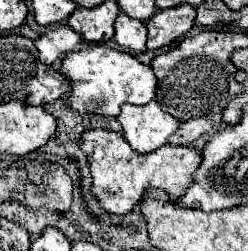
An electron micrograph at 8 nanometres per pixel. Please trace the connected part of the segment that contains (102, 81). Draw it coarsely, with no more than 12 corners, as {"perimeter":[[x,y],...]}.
{"perimeter":[[92,46],[66,54],[68,104],[118,116],[148,104],[156,76],[128,52]]}

